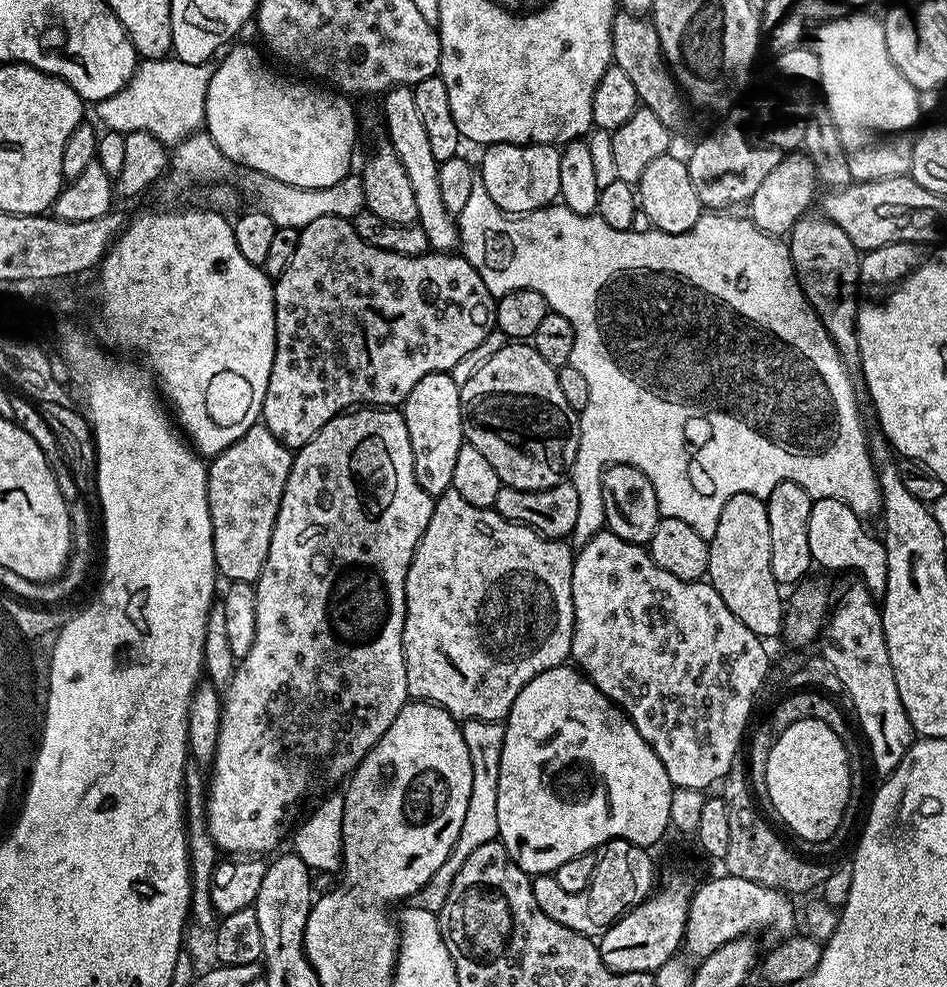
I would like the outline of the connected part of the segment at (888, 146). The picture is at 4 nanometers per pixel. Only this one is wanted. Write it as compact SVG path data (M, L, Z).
M852 10L834 20L823 21L815 29L816 41L810 44L818 54L820 63L818 88L821 93L824 91L823 105L834 126L838 126L838 138L842 138L842 146L850 162L850 174L856 182L905 175L912 167L912 142L913 133L917 131L916 123L922 120L920 93L914 86L910 86L910 82L906 82L906 78L902 78L902 70L894 66L890 50L886 50L883 23L866 13L864 10Z

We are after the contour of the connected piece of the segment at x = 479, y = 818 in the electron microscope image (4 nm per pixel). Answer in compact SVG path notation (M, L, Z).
M465 720L460 724L462 739L466 742L466 750L470 752L470 770L472 781L470 782L470 802L466 806L466 818L462 818L462 830L458 834L458 842L450 850L446 862L422 886L422 890L411 897L411 907L421 908L439 913L443 908L450 892L450 886L454 882L454 874L462 868L462 862L478 850L478 846L486 846L486 842L497 839L498 830L498 766L502 756L502 742L504 741L504 724L499 720Z

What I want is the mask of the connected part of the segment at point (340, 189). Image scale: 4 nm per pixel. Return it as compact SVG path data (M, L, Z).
M247 173L245 186L258 198L257 204L261 211L267 213L278 228L302 229L322 217L342 217L352 219L357 213L365 209L365 190L359 175L349 174L334 186L302 188L290 186L289 183L279 182L260 173Z

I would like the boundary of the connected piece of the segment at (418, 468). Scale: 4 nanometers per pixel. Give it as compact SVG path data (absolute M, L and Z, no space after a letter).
M446 372L426 374L402 405L406 430L410 434L410 446L414 458L414 478L422 490L432 497L449 491L454 478L454 461L458 450L466 442L462 414L460 413L460 386Z

